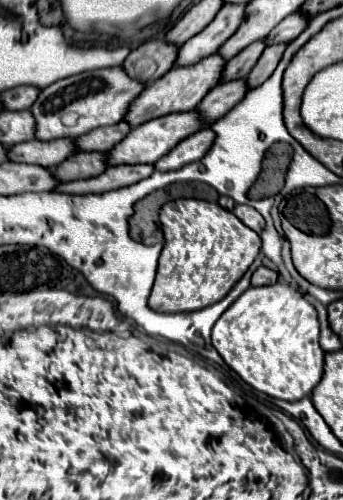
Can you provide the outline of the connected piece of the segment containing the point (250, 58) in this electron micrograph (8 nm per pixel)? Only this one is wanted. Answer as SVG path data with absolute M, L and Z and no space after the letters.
M264 39L248 45L248 49L242 49L236 57L232 57L226 63L222 81L230 81L232 77L248 77L248 73L252 71L252 67L256 65L256 61L260 59L264 49L266 49L266 41Z

